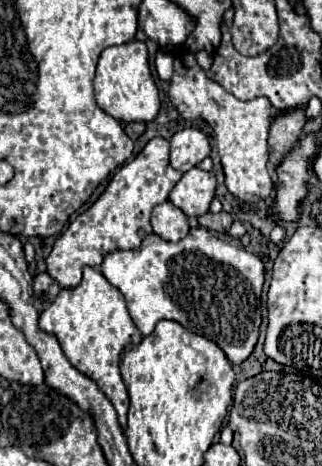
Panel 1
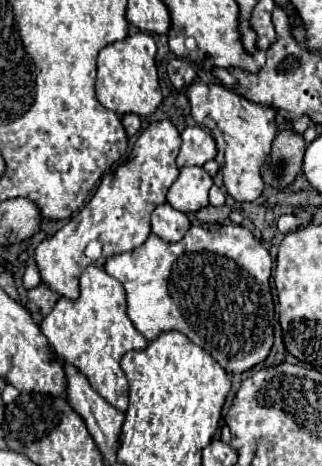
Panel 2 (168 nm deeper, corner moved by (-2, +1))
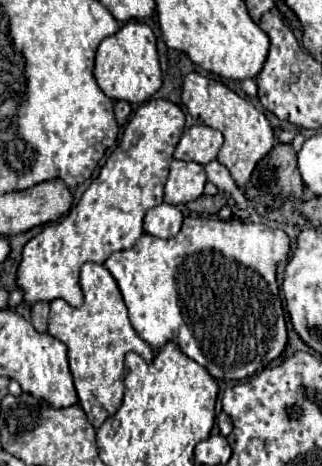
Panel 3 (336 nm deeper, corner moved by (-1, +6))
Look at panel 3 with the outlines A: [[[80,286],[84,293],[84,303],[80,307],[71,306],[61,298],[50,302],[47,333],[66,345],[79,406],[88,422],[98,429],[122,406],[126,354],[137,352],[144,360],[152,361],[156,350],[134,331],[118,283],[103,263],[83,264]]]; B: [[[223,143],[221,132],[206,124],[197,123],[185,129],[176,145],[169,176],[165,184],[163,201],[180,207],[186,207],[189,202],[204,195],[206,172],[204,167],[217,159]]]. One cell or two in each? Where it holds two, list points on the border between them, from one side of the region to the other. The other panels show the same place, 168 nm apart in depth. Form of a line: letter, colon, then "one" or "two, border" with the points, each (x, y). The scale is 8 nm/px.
A: one
B: two, border (173, 159), (196, 161), (204, 166)

